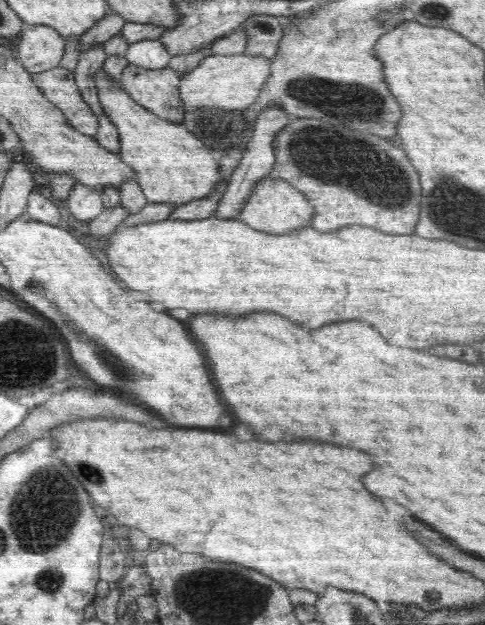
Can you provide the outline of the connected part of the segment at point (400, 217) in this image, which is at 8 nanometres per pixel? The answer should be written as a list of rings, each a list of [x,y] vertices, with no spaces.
[[[298,118],[290,121],[276,133],[272,142],[275,162],[272,172],[301,191],[314,206],[310,226],[319,232],[329,232],[346,226],[367,226],[391,235],[413,235],[420,217],[419,176],[403,150],[385,138],[361,134],[343,125],[329,124],[315,118]]]

